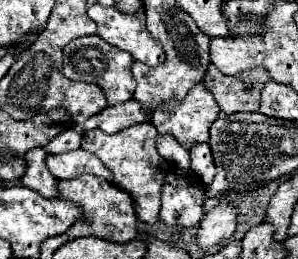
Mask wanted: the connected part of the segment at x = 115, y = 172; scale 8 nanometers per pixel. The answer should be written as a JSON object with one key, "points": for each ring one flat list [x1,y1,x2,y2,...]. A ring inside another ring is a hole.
{"points":[[134,123,132,127,126,127,124,131,112,135,100,129,92,129,86,131,82,139,82,149,98,155,98,159,110,169,112,183,130,193,130,197,134,199,136,215,146,225,154,225,158,221,162,183,170,173,168,161,162,159,160,153,156,151,156,135,158,133,156,127,152,127,152,123]]}

